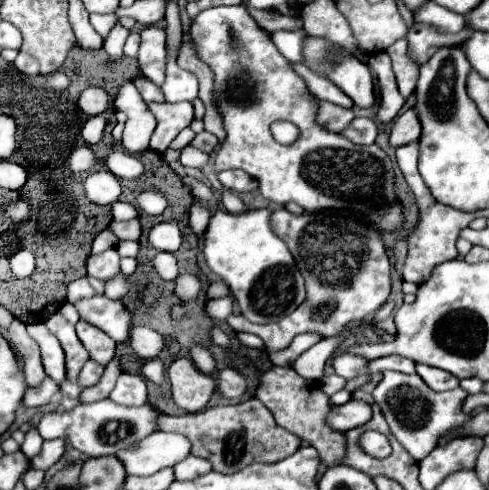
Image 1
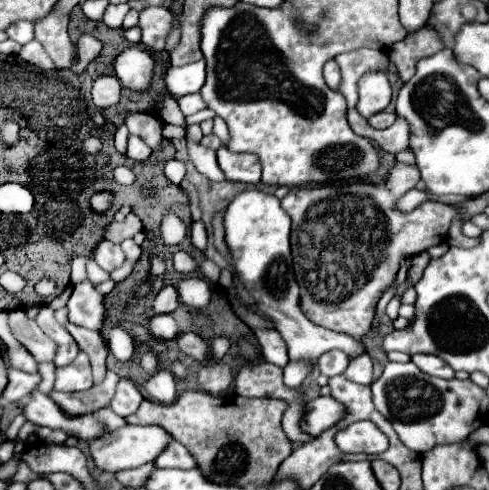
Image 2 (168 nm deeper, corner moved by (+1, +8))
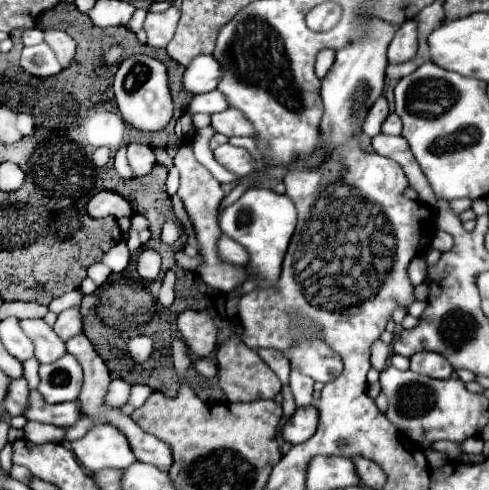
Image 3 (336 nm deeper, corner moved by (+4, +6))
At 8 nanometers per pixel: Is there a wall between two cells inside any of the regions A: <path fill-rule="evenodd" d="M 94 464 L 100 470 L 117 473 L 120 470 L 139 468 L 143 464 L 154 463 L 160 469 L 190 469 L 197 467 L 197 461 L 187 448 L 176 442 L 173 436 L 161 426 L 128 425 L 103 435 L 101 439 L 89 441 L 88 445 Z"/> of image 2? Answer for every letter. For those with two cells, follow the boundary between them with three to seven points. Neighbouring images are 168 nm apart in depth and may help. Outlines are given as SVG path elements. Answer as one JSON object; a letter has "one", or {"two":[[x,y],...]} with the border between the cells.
{"A":{"two":[[174,439],[163,450],[154,462]]}}

